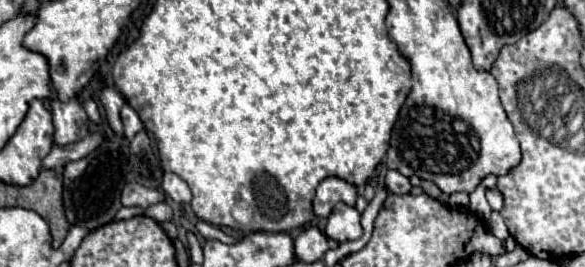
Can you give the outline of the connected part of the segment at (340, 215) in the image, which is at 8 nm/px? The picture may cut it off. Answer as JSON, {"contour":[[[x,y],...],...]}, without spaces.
{"contour":[[[337,203],[333,213],[327,219],[325,233],[329,239],[337,243],[353,241],[363,235],[363,227],[359,223],[359,213],[355,207],[349,207],[345,203]]]}

